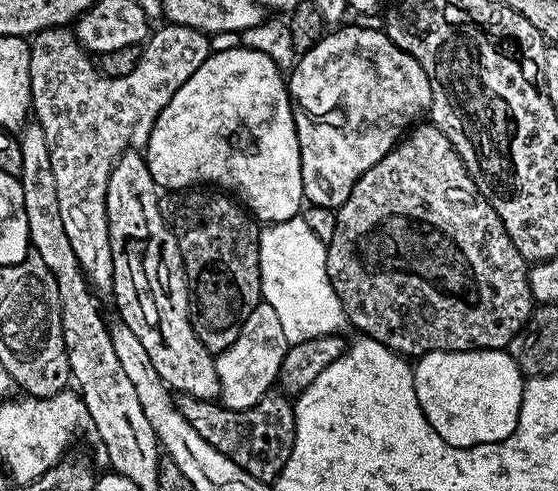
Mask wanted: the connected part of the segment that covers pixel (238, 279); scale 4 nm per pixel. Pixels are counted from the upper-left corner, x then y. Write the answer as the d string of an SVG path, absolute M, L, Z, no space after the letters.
M207 188L164 193L159 207L181 248L193 303L195 334L217 356L237 340L239 327L261 300L260 227L234 197Z

